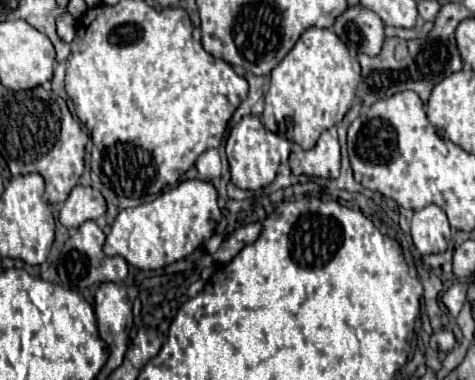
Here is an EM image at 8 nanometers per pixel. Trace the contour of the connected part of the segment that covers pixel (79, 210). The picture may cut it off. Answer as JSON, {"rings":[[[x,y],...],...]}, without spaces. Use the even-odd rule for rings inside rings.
{"rings":[[[75,186],[61,208],[59,222],[65,228],[77,228],[81,222],[97,220],[105,212],[107,204],[99,190],[93,190],[91,186]]]}

